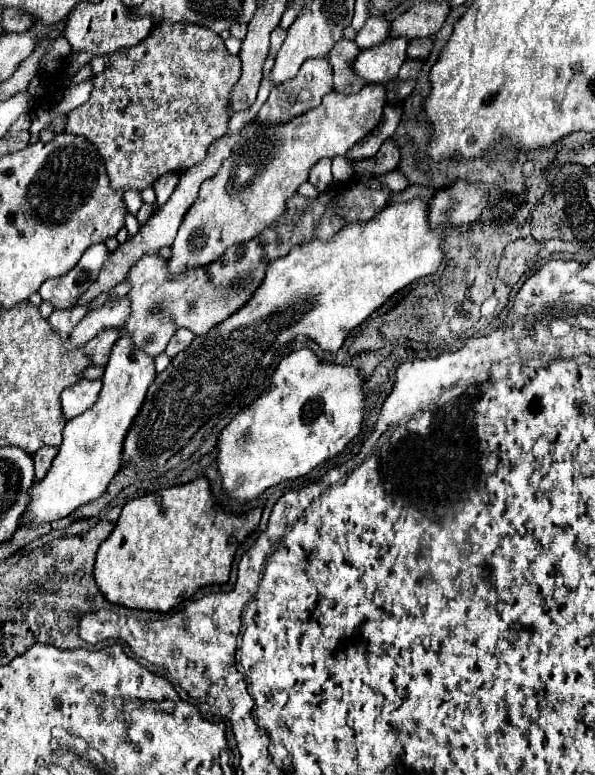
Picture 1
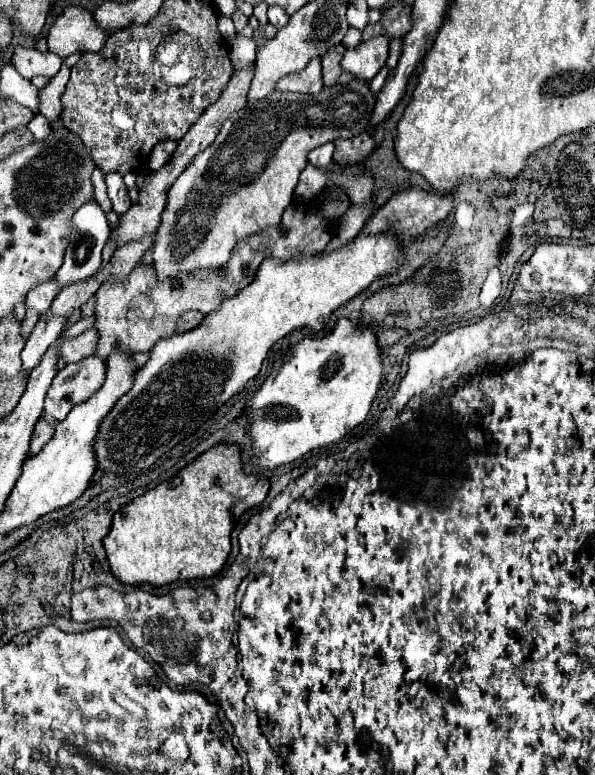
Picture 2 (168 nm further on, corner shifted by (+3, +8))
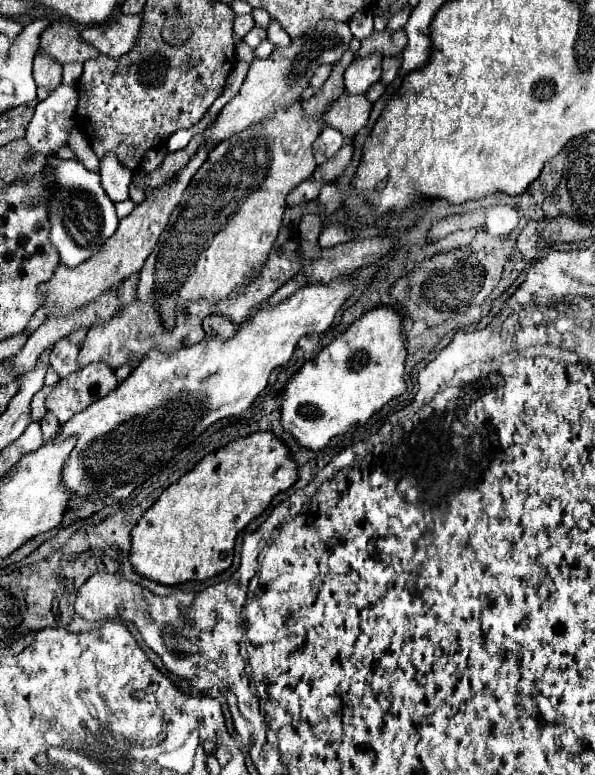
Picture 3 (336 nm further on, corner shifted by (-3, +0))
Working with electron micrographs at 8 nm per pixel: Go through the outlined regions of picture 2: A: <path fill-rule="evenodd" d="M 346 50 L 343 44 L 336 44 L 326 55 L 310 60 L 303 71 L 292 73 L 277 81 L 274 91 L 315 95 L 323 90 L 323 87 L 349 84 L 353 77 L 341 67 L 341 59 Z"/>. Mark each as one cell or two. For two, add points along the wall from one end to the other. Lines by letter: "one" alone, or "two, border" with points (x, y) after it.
A: two, border (320, 58), (321, 72), (324, 86)

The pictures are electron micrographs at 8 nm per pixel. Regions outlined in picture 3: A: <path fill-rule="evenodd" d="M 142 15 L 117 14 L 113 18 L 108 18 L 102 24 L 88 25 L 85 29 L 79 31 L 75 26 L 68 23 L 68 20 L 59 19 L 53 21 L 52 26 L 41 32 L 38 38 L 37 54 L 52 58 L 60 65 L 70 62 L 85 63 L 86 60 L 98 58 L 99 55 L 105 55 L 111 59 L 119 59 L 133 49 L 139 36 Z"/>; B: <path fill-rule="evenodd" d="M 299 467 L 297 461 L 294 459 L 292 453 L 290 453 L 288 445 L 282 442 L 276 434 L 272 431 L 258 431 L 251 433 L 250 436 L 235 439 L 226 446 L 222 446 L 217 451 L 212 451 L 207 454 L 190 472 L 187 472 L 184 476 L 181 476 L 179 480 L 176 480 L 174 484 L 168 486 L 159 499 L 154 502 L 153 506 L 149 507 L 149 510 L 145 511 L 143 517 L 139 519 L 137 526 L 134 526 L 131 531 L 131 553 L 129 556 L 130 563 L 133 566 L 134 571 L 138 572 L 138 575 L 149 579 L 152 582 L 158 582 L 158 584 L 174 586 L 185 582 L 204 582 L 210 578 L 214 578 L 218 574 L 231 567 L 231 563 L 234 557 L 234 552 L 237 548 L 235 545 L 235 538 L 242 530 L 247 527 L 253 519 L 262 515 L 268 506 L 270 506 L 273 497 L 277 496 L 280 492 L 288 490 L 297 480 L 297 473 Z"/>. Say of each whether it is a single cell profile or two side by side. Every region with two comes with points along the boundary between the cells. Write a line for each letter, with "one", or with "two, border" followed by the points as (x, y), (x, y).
A: two, border (80, 31), (80, 37), (90, 43), (99, 54)
B: one

